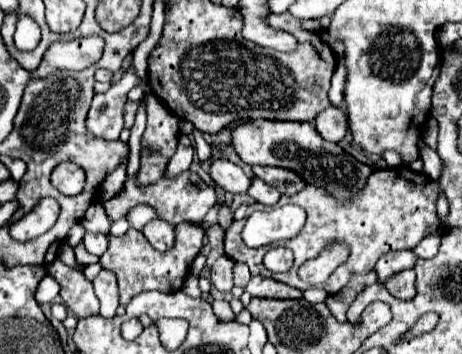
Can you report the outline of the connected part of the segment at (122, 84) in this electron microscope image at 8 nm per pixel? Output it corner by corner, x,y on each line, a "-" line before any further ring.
129,68
125,76
107,92
95,94
87,112
87,130
97,138
117,140
119,132
123,130
123,106
127,102
127,92
137,84
145,82
141,82
133,74
133,68

